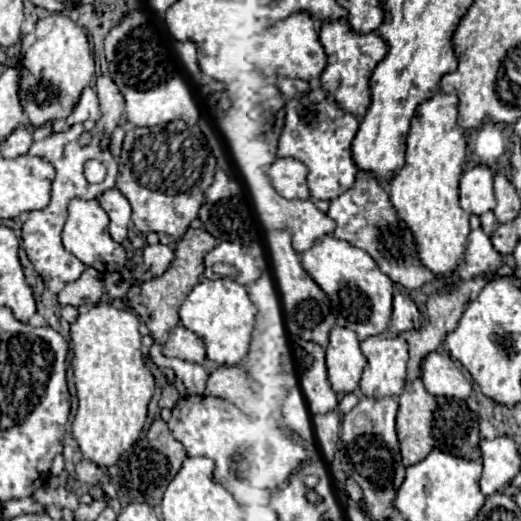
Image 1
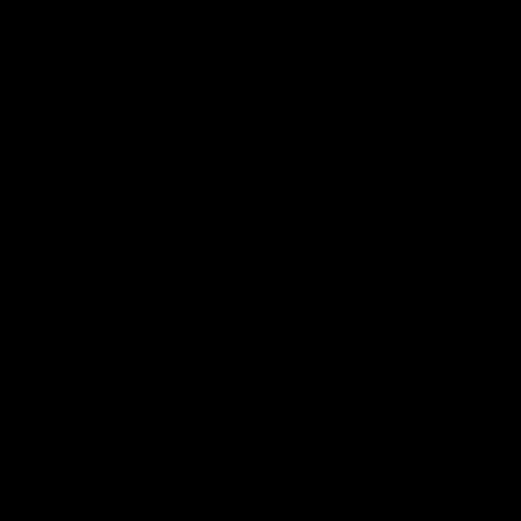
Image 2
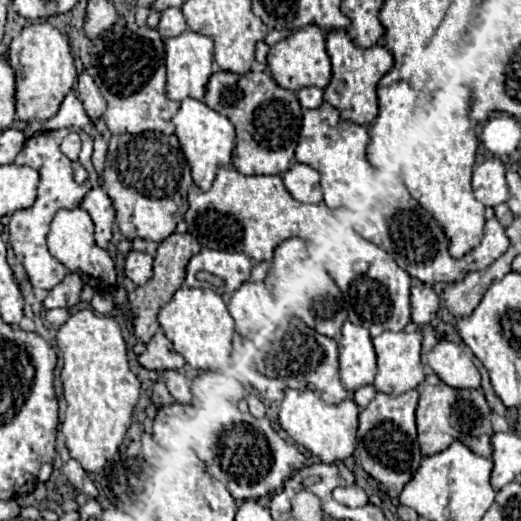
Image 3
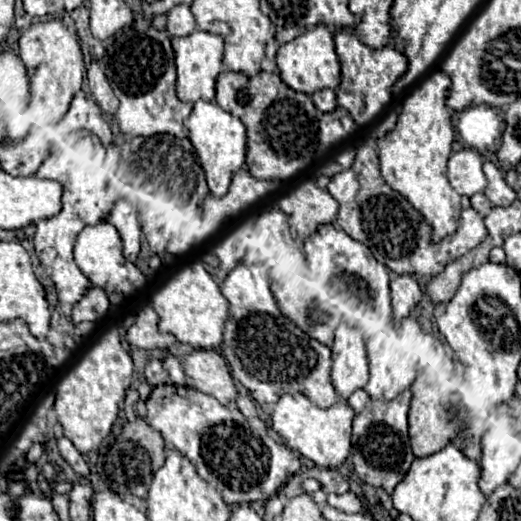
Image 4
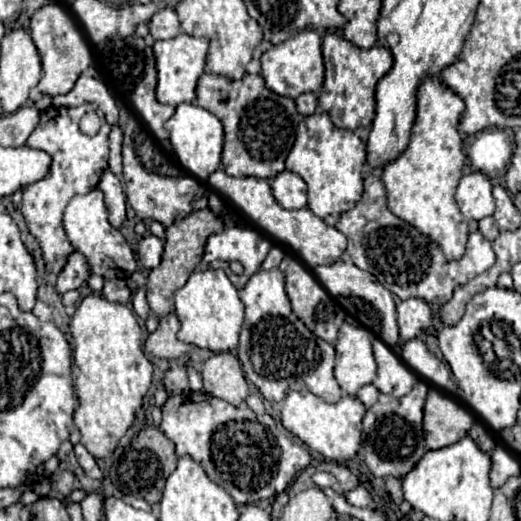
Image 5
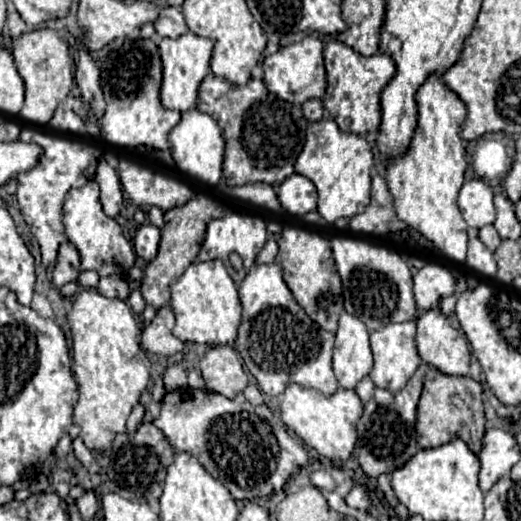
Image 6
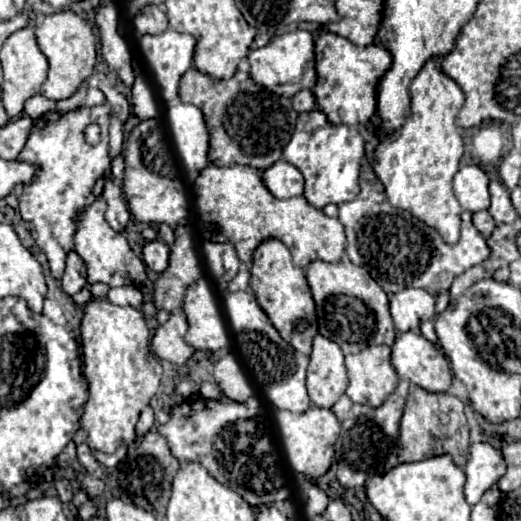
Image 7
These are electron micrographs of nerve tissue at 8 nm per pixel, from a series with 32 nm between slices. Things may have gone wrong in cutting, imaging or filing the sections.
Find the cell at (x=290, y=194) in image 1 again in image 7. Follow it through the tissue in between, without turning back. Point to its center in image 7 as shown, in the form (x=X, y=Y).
(x=283, y=179)

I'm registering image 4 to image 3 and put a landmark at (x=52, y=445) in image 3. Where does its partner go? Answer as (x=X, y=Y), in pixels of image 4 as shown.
(x=44, y=422)

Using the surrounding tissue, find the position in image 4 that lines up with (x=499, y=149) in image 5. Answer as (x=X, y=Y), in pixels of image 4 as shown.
(x=488, y=125)

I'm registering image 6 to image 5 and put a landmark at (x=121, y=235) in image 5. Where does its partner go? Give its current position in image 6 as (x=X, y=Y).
(x=118, y=225)

